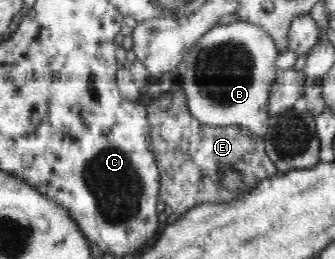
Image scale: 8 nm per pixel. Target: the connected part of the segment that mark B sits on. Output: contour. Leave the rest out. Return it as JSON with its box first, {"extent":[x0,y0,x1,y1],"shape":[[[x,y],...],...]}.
{"extent":[181,19,279,140],"shape":[[[242,19],[219,26],[216,24],[189,49],[184,58],[186,66],[181,74],[181,89],[191,115],[204,125],[245,127],[264,140],[270,122],[268,99],[278,73],[276,58],[279,53],[274,40],[258,25]]]}

